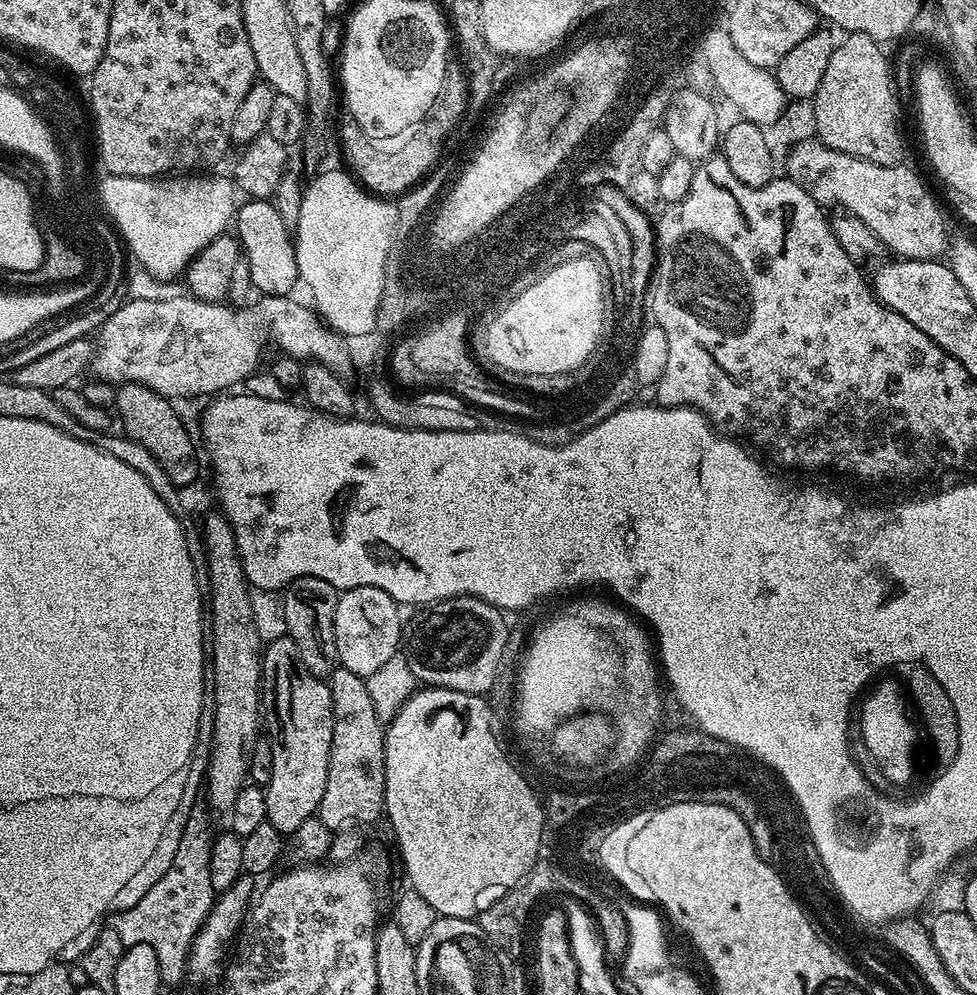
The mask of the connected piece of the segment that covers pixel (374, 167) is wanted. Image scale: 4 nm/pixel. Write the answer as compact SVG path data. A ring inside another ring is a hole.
M449 63L446 78L442 82L442 90L430 106L430 110L412 126L399 131L393 137L370 138L365 132L360 131L355 119L349 114L342 115L340 128L338 124L338 138L340 134L340 148L344 151L344 160L349 164L351 175L367 191L382 198L382 188L392 188L396 184L396 174L423 174L425 177L431 173L436 159L444 152L444 143L448 135L456 128L456 123L464 116L464 111L469 111L468 78L459 63Z

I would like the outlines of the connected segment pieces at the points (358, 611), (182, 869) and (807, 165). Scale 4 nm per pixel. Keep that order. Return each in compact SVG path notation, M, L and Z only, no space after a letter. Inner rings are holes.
M374 586L343 589L337 598L333 618L339 667L354 670L354 674L365 678L381 669L401 647L400 612L402 612L401 605L397 604L394 598L390 598L386 590L378 590Z
M193 803L172 868L166 870L162 878L153 880L148 893L136 905L115 913L110 920L111 928L126 946L145 944L152 947L154 954L158 954L158 966L164 978L186 972L192 940L204 925L214 903L213 893L208 891L212 886L208 863L214 835L208 816L209 809L203 803ZM200 888L205 888L205 892L200 892Z
M805 138L793 145L787 153L787 179L793 180L810 198L814 198L821 206L837 204L849 216L857 216L875 234L889 253L906 260L940 260L949 251L948 228L944 225L944 216L936 205L936 200L924 189L920 176L912 168L904 168L903 163L875 164L850 154L842 154L842 150L834 150L826 146L819 138Z

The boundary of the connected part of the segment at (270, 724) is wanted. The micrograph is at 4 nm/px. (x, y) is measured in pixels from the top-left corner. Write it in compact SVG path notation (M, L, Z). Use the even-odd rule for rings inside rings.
M281 634L277 640L272 640L269 644L267 641L262 652L262 720L266 725L267 739L272 745L274 766L274 774L270 774L270 782L264 788L267 821L279 832L290 834L298 830L302 822L313 819L320 811L322 794L326 794L334 718L329 681L311 673L302 662L297 643L287 634Z

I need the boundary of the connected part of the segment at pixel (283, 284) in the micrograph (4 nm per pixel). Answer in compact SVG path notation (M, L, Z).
M245 199L236 209L234 232L240 241L242 259L249 264L250 278L258 290L265 296L289 295L300 280L296 245L293 233L285 227L273 201Z

